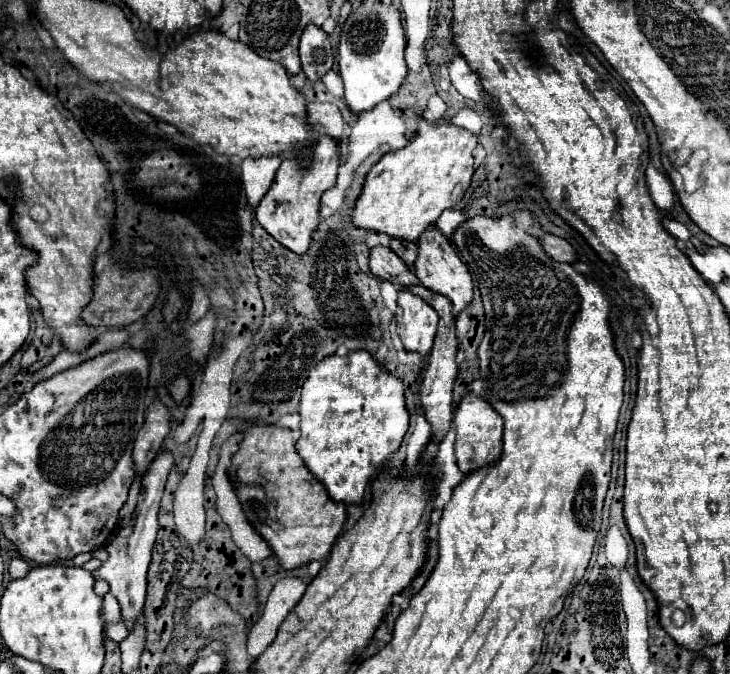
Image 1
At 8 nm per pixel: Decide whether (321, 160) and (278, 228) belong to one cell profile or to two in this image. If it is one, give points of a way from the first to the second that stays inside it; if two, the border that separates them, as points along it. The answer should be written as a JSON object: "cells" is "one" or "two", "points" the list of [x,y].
{"cells":"one","points":[[300,197]]}

